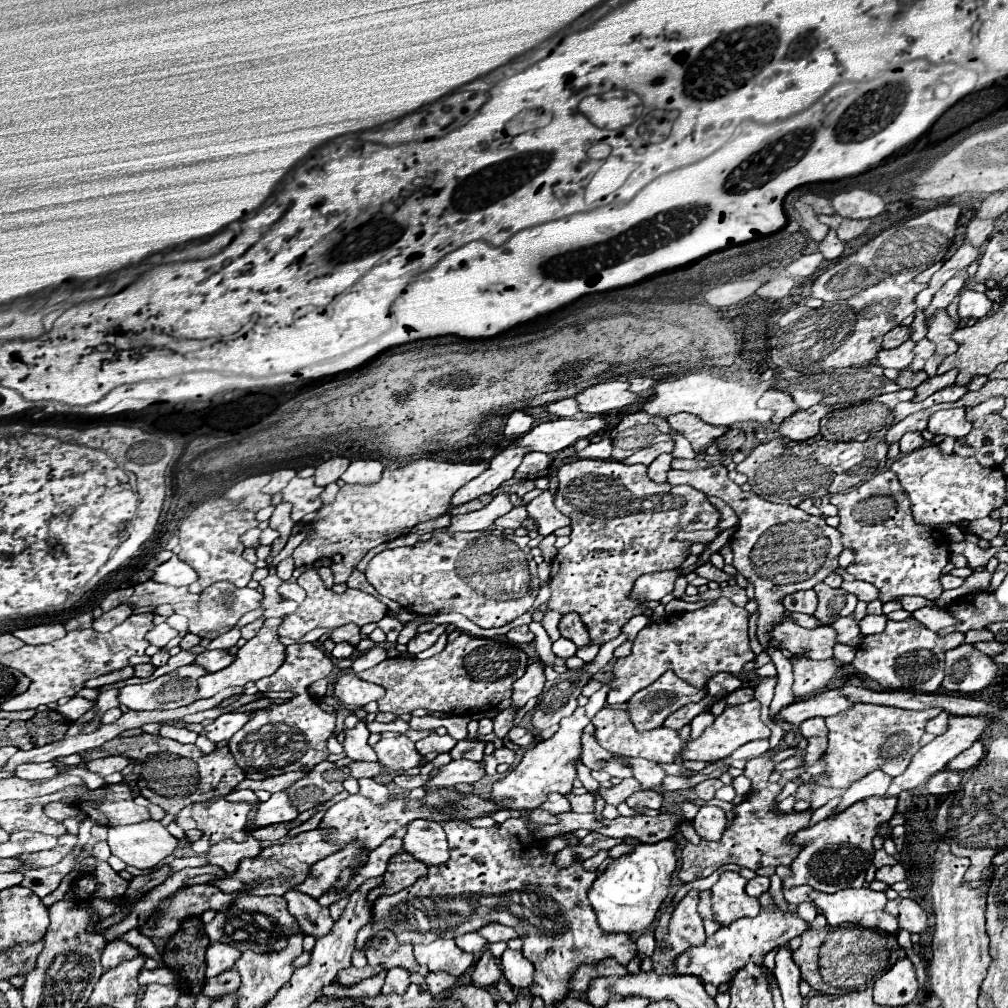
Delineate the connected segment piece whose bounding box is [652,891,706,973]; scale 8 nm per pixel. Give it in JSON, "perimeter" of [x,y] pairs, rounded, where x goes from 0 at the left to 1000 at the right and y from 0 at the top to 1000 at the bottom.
{"perimeter":[[[685,884],[669,902],[657,938],[653,938],[651,943],[647,945],[647,955],[651,965],[671,965],[669,951],[677,947],[681,941],[696,938],[700,934],[696,910],[692,908],[690,898],[692,898],[692,886]]]}

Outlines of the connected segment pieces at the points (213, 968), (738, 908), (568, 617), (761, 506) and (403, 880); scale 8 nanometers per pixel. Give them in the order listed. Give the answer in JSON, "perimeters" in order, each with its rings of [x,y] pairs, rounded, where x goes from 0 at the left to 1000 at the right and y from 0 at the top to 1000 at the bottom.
{"perimeters":[[[[210,936],[204,941],[204,969],[214,969],[226,961],[230,961],[230,957],[234,955],[234,951],[238,949],[238,943],[222,938],[222,936]]],[[[718,864],[712,876],[706,880],[708,894],[708,914],[714,920],[724,918],[734,910],[750,910],[754,906],[752,892],[746,892],[738,884],[740,872],[736,872],[730,864]]],[[[562,608],[558,610],[556,618],[554,618],[554,626],[558,628],[558,632],[569,636],[573,642],[579,642],[585,638],[585,632],[581,628],[581,622],[577,620],[573,608]]],[[[708,461],[702,465],[690,465],[690,467],[665,467],[663,469],[665,481],[685,481],[690,487],[696,487],[698,491],[710,491],[718,495],[732,511],[732,527],[724,535],[724,543],[728,547],[726,561],[736,568],[750,586],[750,598],[752,598],[752,616],[750,616],[750,634],[754,636],[756,644],[764,650],[766,658],[772,664],[772,680],[770,688],[764,699],[764,709],[774,707],[780,699],[788,697],[790,691],[786,688],[786,658],[776,650],[774,644],[762,642],[764,640],[764,628],[768,626],[768,620],[776,618],[776,612],[780,606],[776,606],[776,592],[806,584],[810,578],[817,576],[819,570],[823,570],[831,563],[831,551],[835,549],[833,539],[833,527],[819,521],[817,513],[808,513],[798,509],[792,503],[786,501],[772,501],[758,497],[746,487],[736,487],[730,479],[722,475],[722,467],[718,461]]],[[[399,844],[395,848],[391,848],[381,866],[381,876],[367,884],[367,896],[377,888],[391,888],[391,886],[403,882],[405,878],[409,878],[415,870],[419,870],[423,866],[425,866],[425,858],[413,854],[407,846]]]]}

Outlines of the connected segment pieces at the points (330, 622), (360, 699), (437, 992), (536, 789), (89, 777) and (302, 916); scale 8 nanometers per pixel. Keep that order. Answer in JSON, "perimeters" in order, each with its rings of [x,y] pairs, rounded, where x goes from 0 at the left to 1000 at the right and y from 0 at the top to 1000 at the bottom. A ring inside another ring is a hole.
{"perimeters":[[[[308,564],[304,568],[300,568],[296,572],[296,580],[300,580],[300,584],[304,586],[304,594],[296,600],[296,604],[290,610],[282,612],[282,616],[280,616],[278,624],[276,624],[278,632],[288,632],[288,634],[296,636],[306,626],[315,624],[315,622],[333,624],[333,622],[339,622],[343,618],[353,618],[353,620],[359,622],[363,618],[377,616],[385,608],[385,602],[381,598],[377,598],[373,592],[369,592],[369,590],[357,586],[357,584],[343,584],[343,588],[339,588],[339,590],[331,588],[329,584],[323,584],[319,580],[319,574],[313,568],[313,564]]],[[[341,668],[341,670],[337,670],[331,684],[333,684],[333,691],[341,699],[345,699],[349,703],[355,703],[361,697],[375,695],[375,693],[381,691],[381,684],[377,680],[365,678],[365,676],[357,674],[353,668]]],[[[425,965],[423,977],[425,977],[427,985],[431,985],[431,989],[437,989],[438,985],[446,983],[452,977],[452,969],[448,969],[444,965]]],[[[605,678],[597,680],[597,684],[593,688],[589,688],[579,701],[573,701],[565,711],[556,715],[556,725],[552,729],[548,729],[546,733],[540,733],[540,735],[532,737],[530,741],[526,741],[520,747],[520,751],[518,751],[518,755],[514,757],[512,763],[508,763],[498,773],[490,775],[486,793],[490,793],[490,797],[496,799],[498,803],[528,805],[528,803],[534,803],[542,795],[544,787],[548,787],[548,785],[552,785],[552,787],[565,787],[567,777],[571,773],[569,755],[577,747],[577,737],[575,737],[577,725],[587,715],[587,711],[601,699],[603,686],[605,686]]],[[[68,760],[60,764],[60,766],[67,766],[71,769],[80,771],[88,783],[96,783],[104,779],[104,775],[94,767],[89,766],[84,761]]],[[[288,882],[282,886],[282,892],[286,894],[286,904],[294,914],[298,916],[298,922],[304,928],[312,930],[321,930],[329,922],[329,912],[325,900],[319,900],[313,892],[310,892],[304,886],[298,886],[296,882]]]]}

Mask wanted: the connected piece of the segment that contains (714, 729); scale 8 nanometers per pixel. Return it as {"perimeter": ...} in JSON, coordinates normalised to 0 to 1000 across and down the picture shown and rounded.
{"perimeter":[[[748,693],[732,701],[722,701],[714,711],[710,711],[710,715],[692,733],[685,733],[683,739],[679,741],[679,753],[708,757],[726,749],[734,739],[748,735],[748,733],[756,733],[756,731],[764,731],[764,723],[754,713],[754,697]]]}

